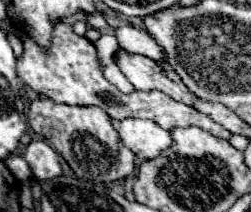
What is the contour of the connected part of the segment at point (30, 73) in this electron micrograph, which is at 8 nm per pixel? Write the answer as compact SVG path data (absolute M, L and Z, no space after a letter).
M59 22L53 30L53 40L51 40L51 50L43 52L31 38L23 40L25 52L17 60L17 74L19 78L33 88L37 94L43 94L55 102L69 104L69 106L99 106L111 116L111 120L123 120L123 118L147 118L159 124L165 130L175 130L175 128L189 128L197 126L207 132L211 132L217 138L229 140L231 132L227 132L221 124L211 120L207 114L201 114L193 106L187 106L183 102L171 100L171 96L163 92L131 92L123 94L119 92L111 82L105 80L103 76L103 64L97 58L95 46L83 38L77 36L69 24Z

